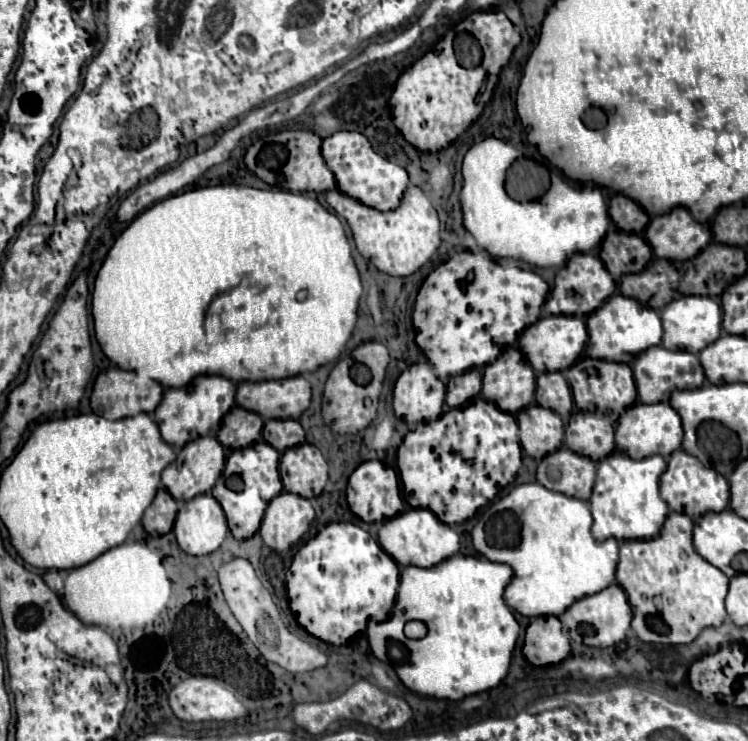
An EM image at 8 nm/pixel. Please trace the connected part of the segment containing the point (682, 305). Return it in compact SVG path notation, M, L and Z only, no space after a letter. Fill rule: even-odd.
M683 296L675 302L671 302L663 314L663 346L669 350L687 350L691 354L699 354L703 346L715 342L723 334L721 330L721 306L717 300L707 298L707 296Z

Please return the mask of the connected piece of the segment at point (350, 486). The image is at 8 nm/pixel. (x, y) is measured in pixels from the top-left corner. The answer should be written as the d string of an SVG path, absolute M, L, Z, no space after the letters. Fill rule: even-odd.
M369 460L359 464L351 472L347 482L347 502L349 502L349 510L363 522L384 524L384 521L397 516L403 508L397 472L385 466L381 460Z

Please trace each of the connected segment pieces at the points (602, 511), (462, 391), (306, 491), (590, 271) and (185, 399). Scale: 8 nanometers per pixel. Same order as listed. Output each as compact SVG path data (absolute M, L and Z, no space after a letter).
M611 454L603 458L597 466L597 478L591 494L591 514L593 514L593 536L603 538L655 538L659 534L669 506L659 496L659 476L665 470L663 456L647 456L643 460L633 460L627 456Z
M469 370L447 382L445 402L449 408L457 408L457 406L469 402L471 398L479 396L479 392L481 392L481 372Z
M307 442L281 454L279 472L285 490L303 498L319 496L327 484L327 460L317 446Z
M575 254L557 272L554 285L543 308L545 312L553 315L587 316L591 314L591 310L599 308L615 292L616 288L617 285L613 282L611 274L605 270L603 262L599 262L599 258L595 258L591 254Z
M199 376L193 380L193 392L189 394L185 388L167 388L161 404L153 412L153 418L161 430L161 438L181 448L187 442L205 436L213 426L217 426L227 414L227 410L235 404L235 384L223 376Z

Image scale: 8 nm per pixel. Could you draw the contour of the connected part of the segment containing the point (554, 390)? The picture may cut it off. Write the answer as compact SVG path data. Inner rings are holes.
M551 372L551 374L539 374L537 376L535 400L537 400L539 406L555 410L563 420L569 418L571 408L573 408L571 388L567 386L567 380L561 372Z

